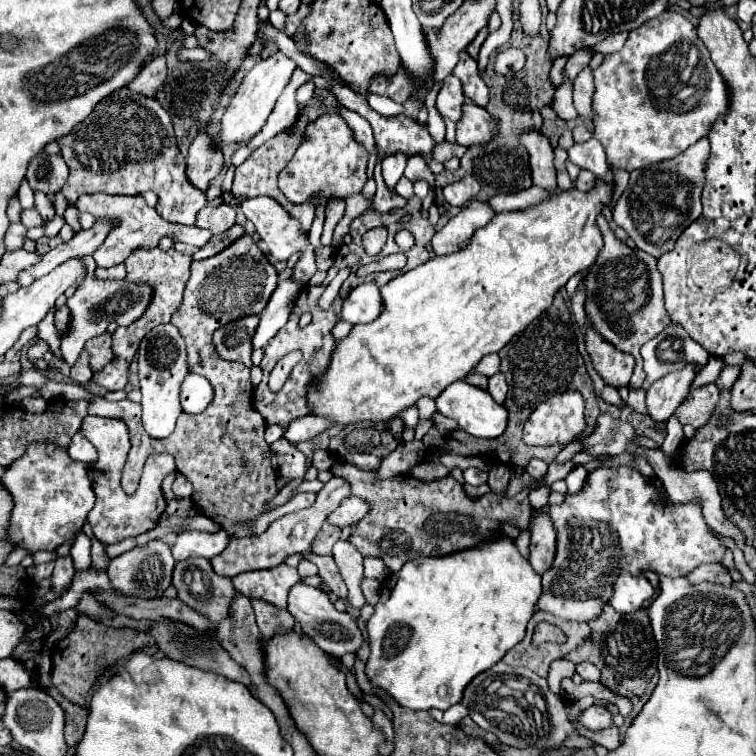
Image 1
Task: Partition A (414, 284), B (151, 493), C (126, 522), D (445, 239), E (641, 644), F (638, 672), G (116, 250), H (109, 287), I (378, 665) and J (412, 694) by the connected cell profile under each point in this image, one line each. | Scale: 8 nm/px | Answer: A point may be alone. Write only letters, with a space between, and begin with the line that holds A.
A
B C
D
E F
G
H
I J

